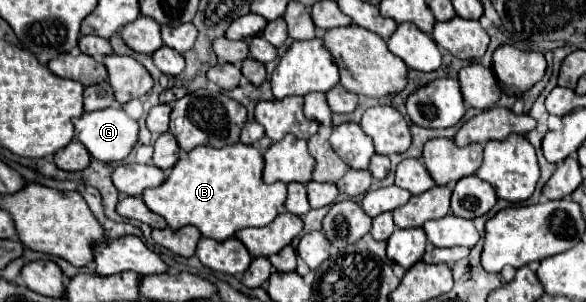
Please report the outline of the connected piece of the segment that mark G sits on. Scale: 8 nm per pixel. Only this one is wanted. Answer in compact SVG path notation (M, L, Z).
M122 108L84 112L74 126L76 138L102 162L122 162L138 140L138 124Z

